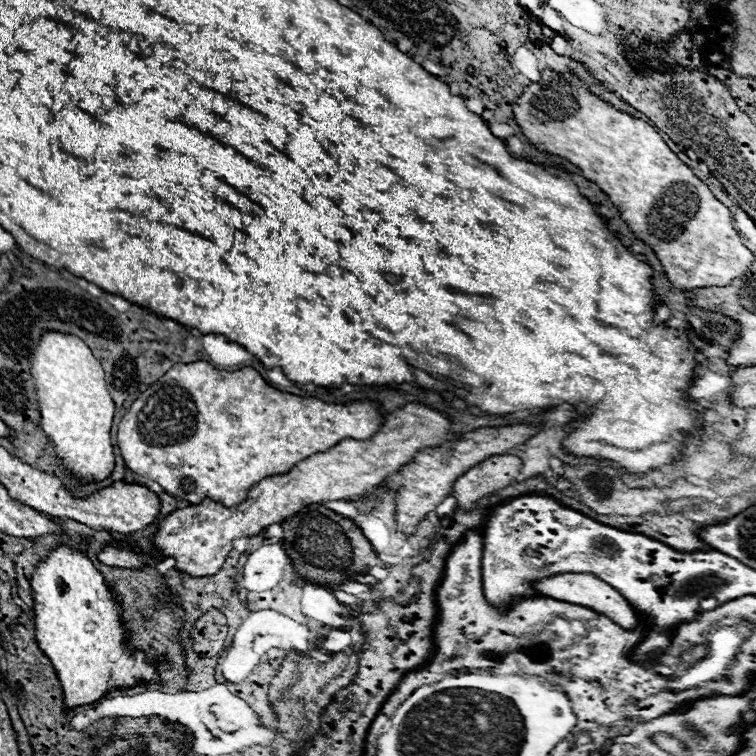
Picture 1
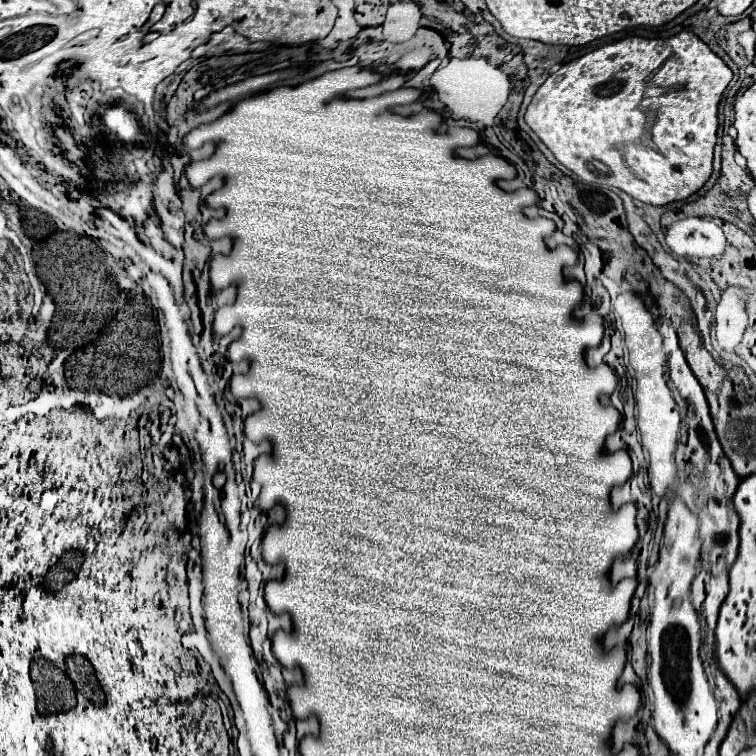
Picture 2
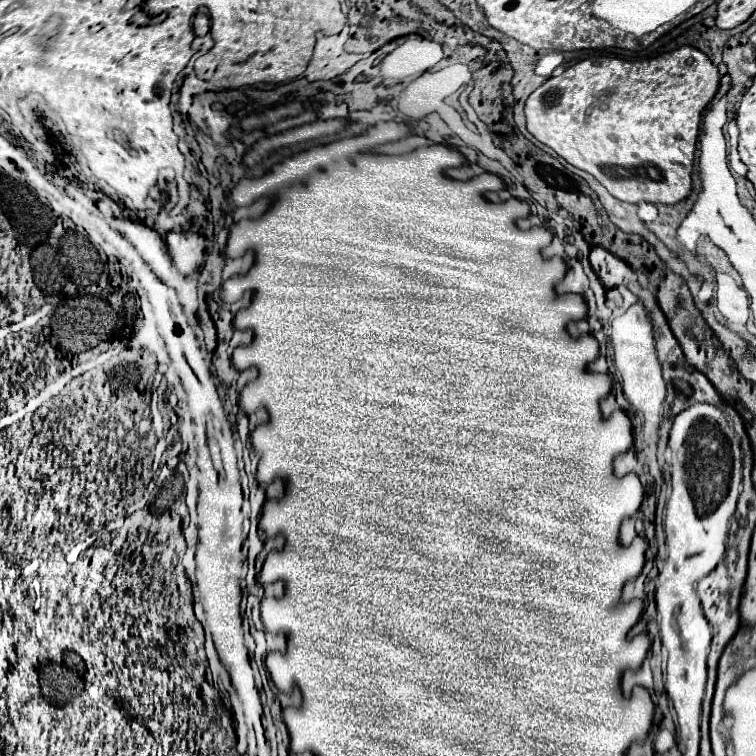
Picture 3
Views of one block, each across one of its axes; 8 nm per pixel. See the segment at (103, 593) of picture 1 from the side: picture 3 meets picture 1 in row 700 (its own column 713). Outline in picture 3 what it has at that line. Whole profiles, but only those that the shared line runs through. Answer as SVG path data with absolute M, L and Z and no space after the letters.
M682 46L678 50L672 50L668 54L662 54L658 58L650 60L620 60L614 56L594 56L592 60L582 60L568 70L564 70L560 76L550 76L538 90L534 90L526 100L526 120L528 120L528 132L548 148L552 148L558 156L562 156L568 164L592 174L614 198L630 204L638 202L650 202L650 204L678 204L682 202L690 188L692 188L692 168L694 168L694 154L696 154L696 142L700 134L700 122L706 106L714 98L718 90L718 68L710 62L706 54L692 46Z

